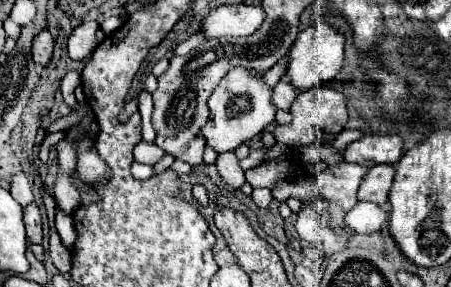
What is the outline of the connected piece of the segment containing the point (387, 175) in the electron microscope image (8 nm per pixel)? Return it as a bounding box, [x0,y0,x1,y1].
[357,166,395,204]

